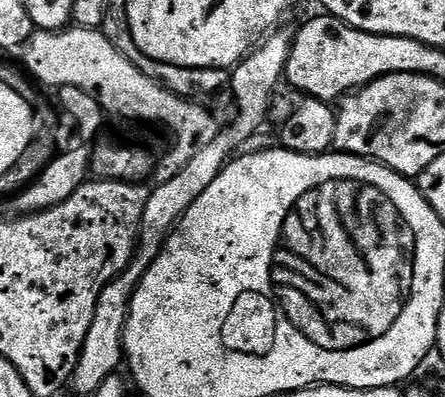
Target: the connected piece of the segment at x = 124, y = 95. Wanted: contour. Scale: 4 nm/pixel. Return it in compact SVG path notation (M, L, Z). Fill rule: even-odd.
M38 30L26 40L24 69L42 87L60 88L70 86L87 92L98 102L101 109L121 118L134 118L137 122L158 122L169 130L174 130L178 138L165 159L160 159L155 170L157 182L171 180L182 167L187 165L199 149L199 142L193 137L205 122L205 114L196 101L180 98L164 85L156 86L111 39L101 30ZM45 85L45 86L44 86ZM113 113L113 114L112 114Z

